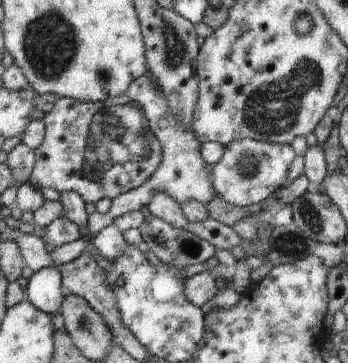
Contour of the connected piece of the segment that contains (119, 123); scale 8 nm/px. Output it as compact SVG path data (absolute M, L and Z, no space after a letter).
M119 95L99 102L79 102L75 99L60 98L44 117L45 133L43 143L35 153L35 167L29 177L32 189L42 191L51 188L61 193L77 193L85 204L109 202L123 193L137 189L153 177L163 161L163 149L149 128L143 109L126 97Z

